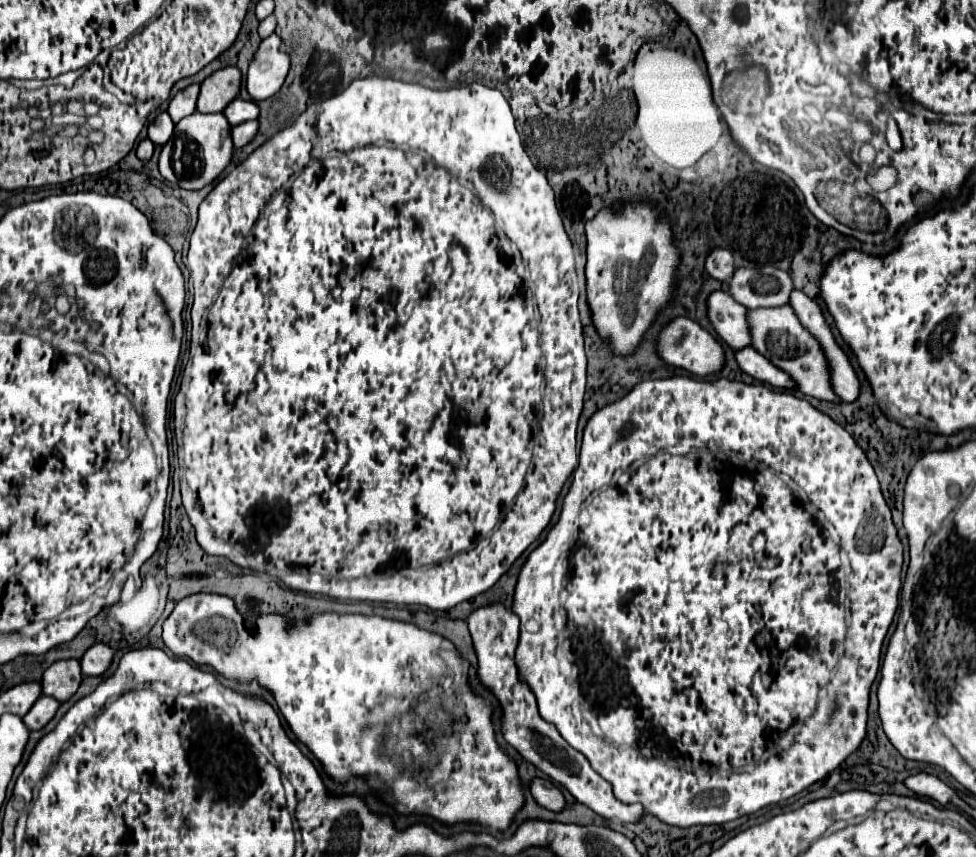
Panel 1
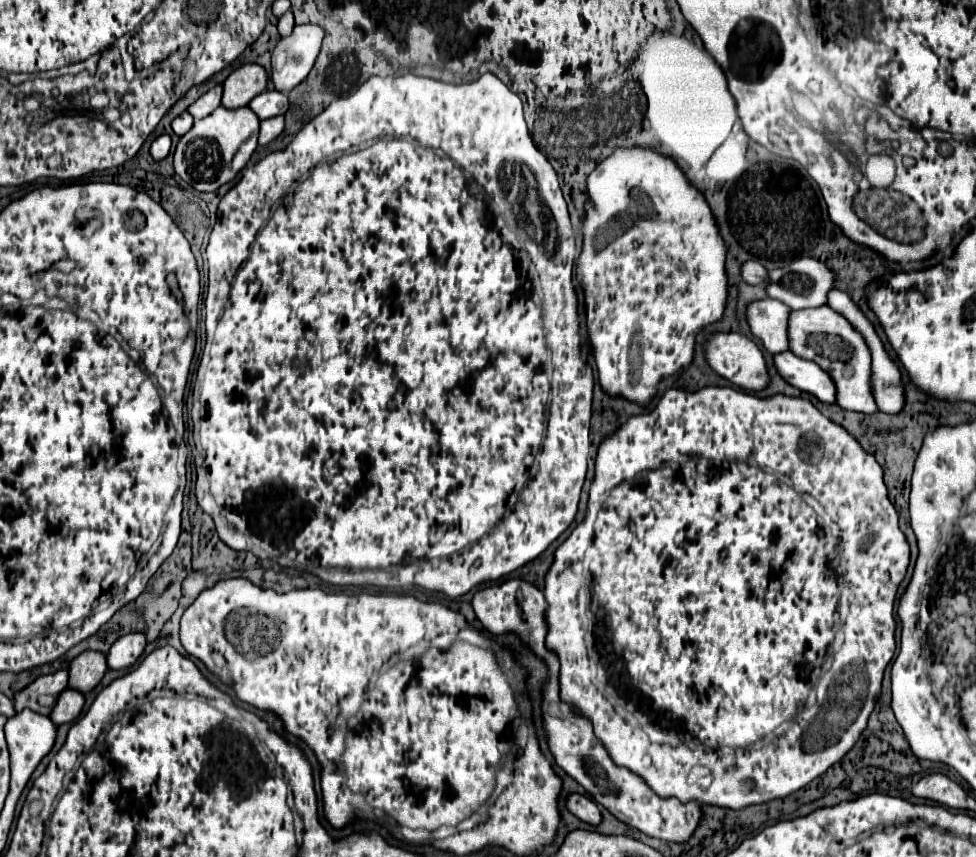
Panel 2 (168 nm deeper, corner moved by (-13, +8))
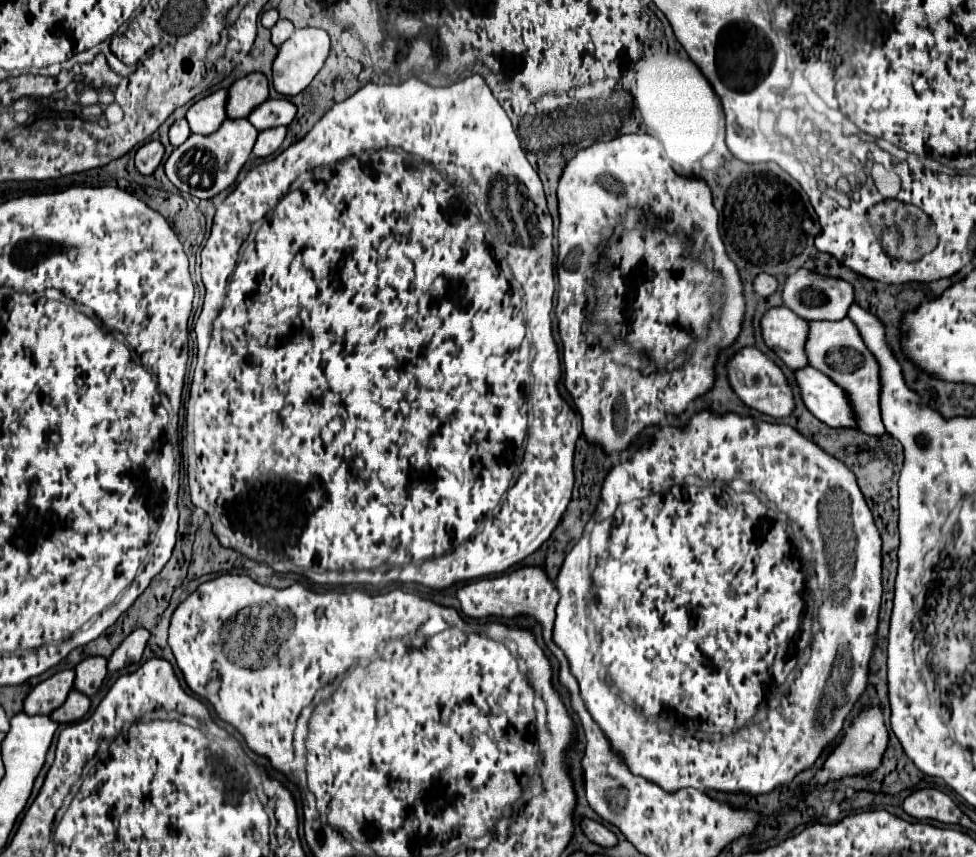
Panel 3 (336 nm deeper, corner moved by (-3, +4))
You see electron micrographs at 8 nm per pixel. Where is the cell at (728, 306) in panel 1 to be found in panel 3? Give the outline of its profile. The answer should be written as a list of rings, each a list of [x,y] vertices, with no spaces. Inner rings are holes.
[[[786,306],[768,308],[760,320],[764,344],[792,370],[804,368],[806,354],[806,320],[798,318]]]

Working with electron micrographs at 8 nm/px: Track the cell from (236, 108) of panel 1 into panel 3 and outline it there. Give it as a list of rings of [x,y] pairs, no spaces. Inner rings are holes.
[[[268,98],[266,102],[258,104],[248,120],[250,124],[254,124],[258,130],[266,130],[266,128],[274,128],[274,126],[288,126],[294,118],[296,110],[294,110],[294,104],[286,98],[280,98],[280,100],[272,100]]]

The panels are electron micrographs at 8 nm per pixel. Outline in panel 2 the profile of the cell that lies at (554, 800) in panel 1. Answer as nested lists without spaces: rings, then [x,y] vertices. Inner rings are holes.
[[[570,794],[568,796],[568,810],[580,818],[582,822],[586,824],[592,824],[592,826],[598,826],[602,822],[602,814],[596,806],[594,800],[586,798],[586,796],[580,796],[580,794]]]

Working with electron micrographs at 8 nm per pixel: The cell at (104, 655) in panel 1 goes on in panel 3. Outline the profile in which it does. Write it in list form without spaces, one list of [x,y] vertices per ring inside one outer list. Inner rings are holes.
[[[136,628],[108,658],[108,672],[116,672],[116,670],[122,670],[130,664],[138,664],[148,638],[150,638],[148,630]]]

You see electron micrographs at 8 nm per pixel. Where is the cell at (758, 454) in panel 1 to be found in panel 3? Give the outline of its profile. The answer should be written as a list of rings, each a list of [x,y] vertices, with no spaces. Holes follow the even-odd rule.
[[[702,410],[692,414],[684,428],[662,426],[650,442],[640,446],[630,458],[622,458],[612,470],[606,474],[600,490],[598,508],[588,522],[582,540],[566,554],[564,564],[556,576],[556,590],[560,594],[560,602],[556,606],[556,622],[554,622],[554,644],[566,654],[570,662],[570,672],[578,680],[580,696],[600,726],[606,738],[610,738],[612,750],[622,754],[624,764],[630,772],[646,778],[648,782],[660,786],[666,792],[678,792],[682,788],[696,790],[716,790],[724,794],[744,794],[744,796],[760,796],[768,794],[780,786],[790,784],[800,772],[808,770],[822,750],[834,742],[834,738],[844,728],[844,720],[862,696],[868,686],[870,658],[876,646],[876,630],[878,630],[878,614],[882,604],[882,538],[874,522],[874,514],[870,512],[866,498],[858,486],[856,474],[838,458],[822,450],[812,438],[798,434],[796,428],[788,424],[770,424],[754,416],[740,416],[736,412],[716,414],[712,410]],[[734,478],[744,478],[752,490],[762,490],[768,500],[776,502],[780,512],[790,514],[790,520],[802,528],[802,534],[812,540],[814,552],[812,558],[820,564],[820,584],[824,586],[824,606],[820,606],[820,634],[812,636],[811,623],[804,621],[805,577],[801,570],[801,560],[792,552],[792,544],[780,542],[780,520],[772,520],[768,516],[768,506],[754,492],[736,492],[728,488],[728,482]],[[706,482],[720,482],[726,488],[720,492],[712,492],[712,488],[702,486]],[[586,606],[590,610],[590,626],[586,626]],[[798,636],[796,645],[799,650],[806,648],[810,642],[810,662],[806,662],[806,670],[798,674],[798,682],[794,682],[794,694],[790,694],[784,708],[768,710],[766,722],[754,722],[758,706],[766,704],[766,690],[772,684],[772,664],[774,656],[780,648],[788,648],[790,641]]]

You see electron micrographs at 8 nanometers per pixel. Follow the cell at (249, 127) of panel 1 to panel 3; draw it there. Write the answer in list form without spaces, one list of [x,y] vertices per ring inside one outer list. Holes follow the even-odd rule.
[[[276,126],[276,128],[270,128],[270,130],[258,132],[258,140],[254,144],[252,154],[258,156],[258,158],[270,156],[272,152],[276,152],[280,148],[284,136],[286,136],[286,126]]]

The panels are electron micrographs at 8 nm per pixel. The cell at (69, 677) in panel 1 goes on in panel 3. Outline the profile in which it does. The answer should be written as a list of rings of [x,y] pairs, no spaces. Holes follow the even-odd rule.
[[[94,656],[94,658],[86,658],[76,666],[76,680],[74,680],[74,688],[86,696],[96,694],[96,690],[100,688],[104,676],[106,676],[106,658]]]

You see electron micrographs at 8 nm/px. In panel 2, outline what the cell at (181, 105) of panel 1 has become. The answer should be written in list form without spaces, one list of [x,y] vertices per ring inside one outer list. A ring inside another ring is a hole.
[[[214,86],[210,92],[206,92],[202,98],[198,98],[190,108],[188,112],[194,116],[194,120],[200,120],[200,118],[206,118],[208,114],[212,114],[218,106],[220,106],[220,100],[222,100],[222,86]]]

